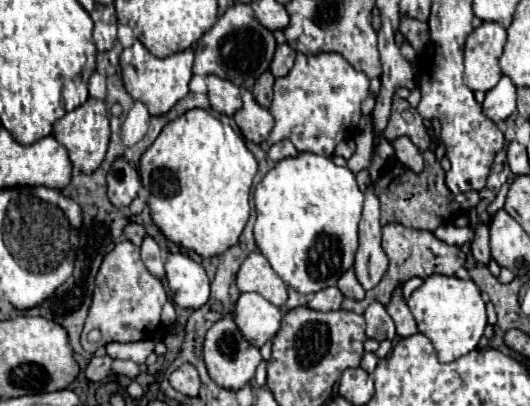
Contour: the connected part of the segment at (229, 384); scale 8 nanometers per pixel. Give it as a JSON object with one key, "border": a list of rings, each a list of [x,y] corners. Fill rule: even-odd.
{"border":[[[225,314],[221,320],[217,320],[205,334],[205,344],[203,344],[203,356],[205,356],[205,364],[209,370],[209,376],[223,388],[229,390],[239,390],[241,386],[245,386],[247,382],[251,382],[255,368],[261,362],[261,354],[259,348],[251,346],[243,334],[239,332],[233,314]]]}

